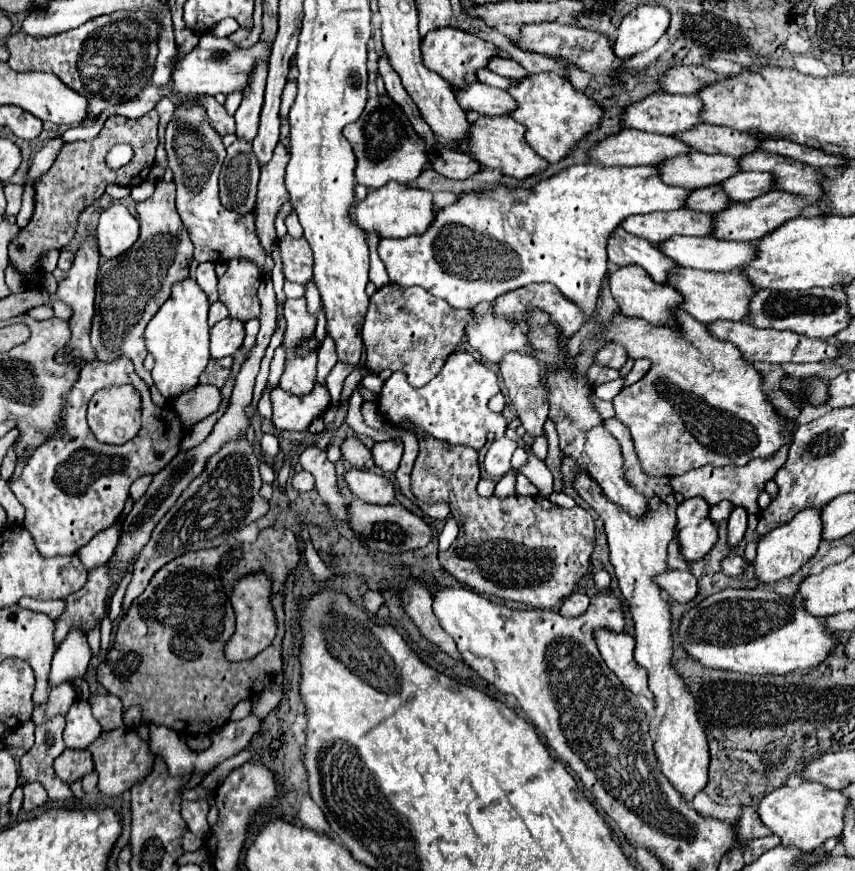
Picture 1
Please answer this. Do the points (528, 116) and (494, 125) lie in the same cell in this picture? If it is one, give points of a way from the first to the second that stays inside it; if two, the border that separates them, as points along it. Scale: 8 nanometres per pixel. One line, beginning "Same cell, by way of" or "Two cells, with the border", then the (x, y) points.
Two cells, with the border (510, 115), (511, 118), (525, 126), (525, 138), (529, 146), (550, 165)

